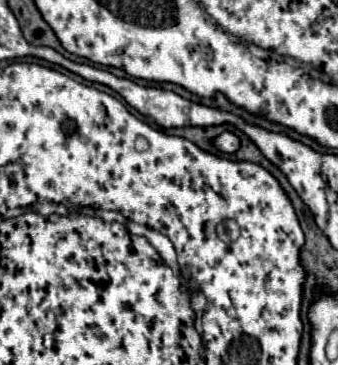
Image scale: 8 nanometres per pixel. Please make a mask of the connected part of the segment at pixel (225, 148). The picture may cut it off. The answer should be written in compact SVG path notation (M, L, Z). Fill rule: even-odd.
M222 132L220 136L212 138L212 144L226 154L234 154L240 148L240 138L234 132Z

